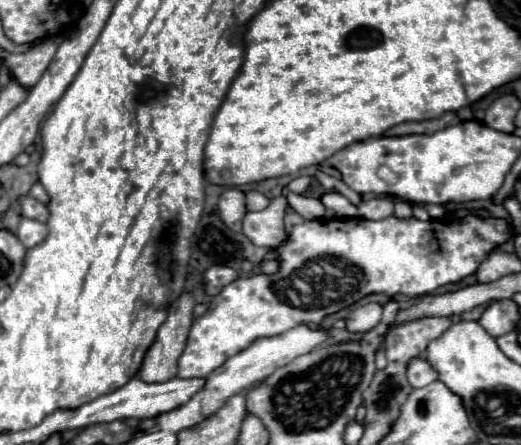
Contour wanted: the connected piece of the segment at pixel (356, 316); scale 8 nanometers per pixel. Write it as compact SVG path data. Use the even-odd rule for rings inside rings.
M368 303L368 305L364 305L364 307L354 309L354 311L348 315L348 319L346 319L346 329L348 329L350 333L354 333L354 335L356 335L356 333L366 333L366 331L370 331L372 327L378 325L380 317L382 317L382 307L380 307L378 303Z

